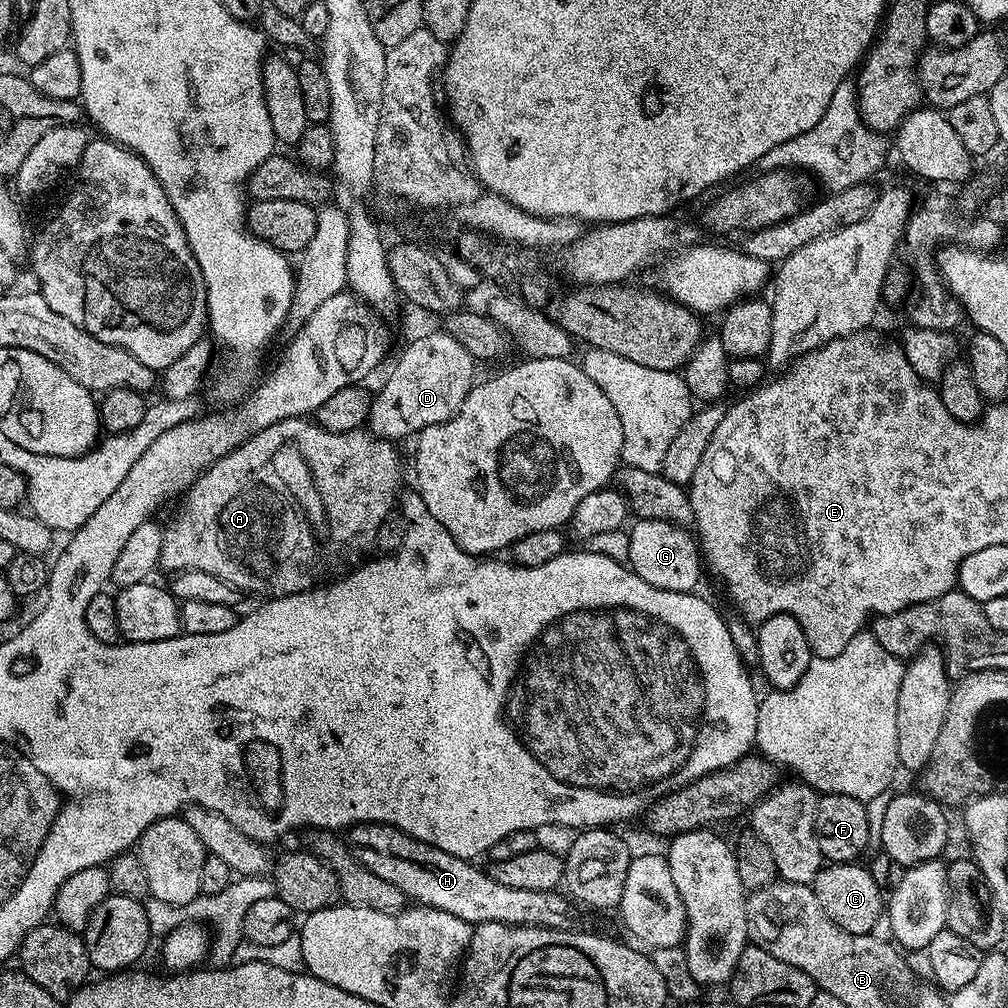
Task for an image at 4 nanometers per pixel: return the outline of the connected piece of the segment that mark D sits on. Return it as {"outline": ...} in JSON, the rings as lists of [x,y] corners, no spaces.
{"outline":[[[433,331],[408,344],[388,380],[372,399],[366,426],[375,439],[397,442],[448,420],[460,408],[475,381],[472,355],[447,331]]]}

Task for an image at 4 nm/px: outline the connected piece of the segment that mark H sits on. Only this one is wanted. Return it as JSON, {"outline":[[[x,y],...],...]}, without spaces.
{"outline":[[[353,823],[346,833],[347,843],[354,849],[356,861],[366,866],[366,870],[378,874],[378,878],[394,882],[394,886],[403,890],[405,897],[412,899],[413,896],[417,905],[441,908],[473,926],[486,922],[538,924],[542,928],[564,928],[567,925],[566,906],[553,893],[502,886],[494,882],[483,867],[475,868],[475,863],[461,856],[451,856],[426,842],[415,840],[393,824]]]}

